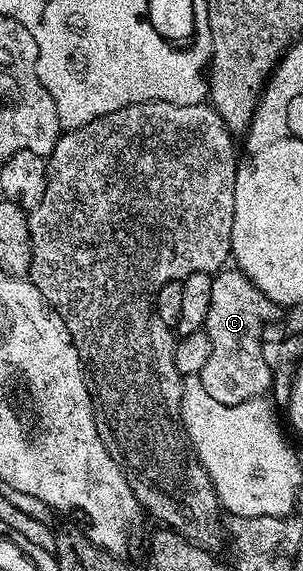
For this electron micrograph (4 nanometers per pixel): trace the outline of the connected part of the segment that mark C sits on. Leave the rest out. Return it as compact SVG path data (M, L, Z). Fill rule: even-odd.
M223 269L212 281L212 305L208 305L205 333L212 343L212 353L204 364L201 381L204 393L212 401L236 405L265 396L271 390L271 372L262 353L263 331L267 324L277 324L280 308L237 269Z

